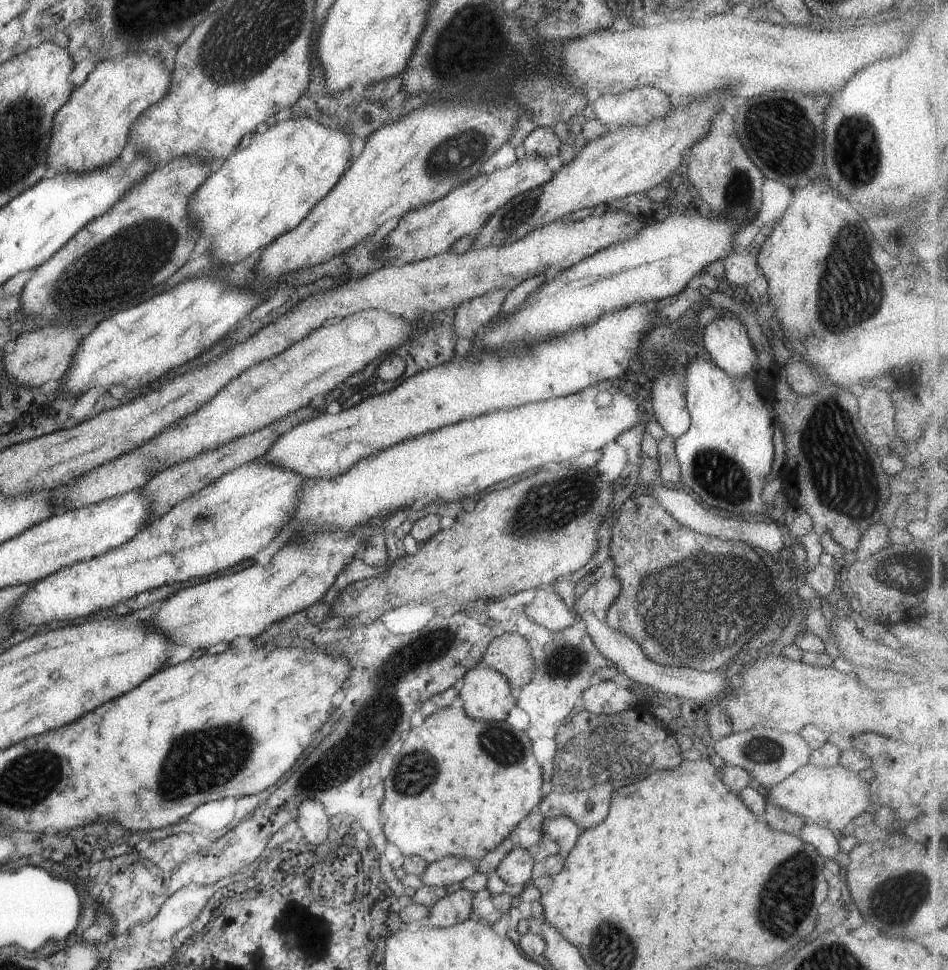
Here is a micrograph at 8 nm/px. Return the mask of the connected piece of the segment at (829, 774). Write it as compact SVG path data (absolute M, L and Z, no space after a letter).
M807 763L800 766L791 776L769 788L766 801L789 814L803 817L806 823L816 824L831 832L841 831L854 817L871 809L867 780L841 765L827 768Z

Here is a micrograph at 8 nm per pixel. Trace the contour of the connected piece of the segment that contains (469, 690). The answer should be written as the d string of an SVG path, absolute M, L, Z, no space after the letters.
M471 667L462 676L463 685L458 691L462 700L462 709L472 719L482 721L505 721L509 709L515 706L515 699L511 696L506 678L489 667Z

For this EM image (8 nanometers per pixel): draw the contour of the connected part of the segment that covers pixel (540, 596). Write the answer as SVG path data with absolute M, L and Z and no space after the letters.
M546 588L537 591L531 602L522 609L530 621L550 631L560 631L573 622L572 610L569 610L553 591Z

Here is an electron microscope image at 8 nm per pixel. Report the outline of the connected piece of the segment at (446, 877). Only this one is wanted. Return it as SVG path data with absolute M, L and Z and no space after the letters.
M444 856L439 860L427 863L419 879L423 885L447 887L453 882L461 882L464 878L475 873L477 862L456 856Z

